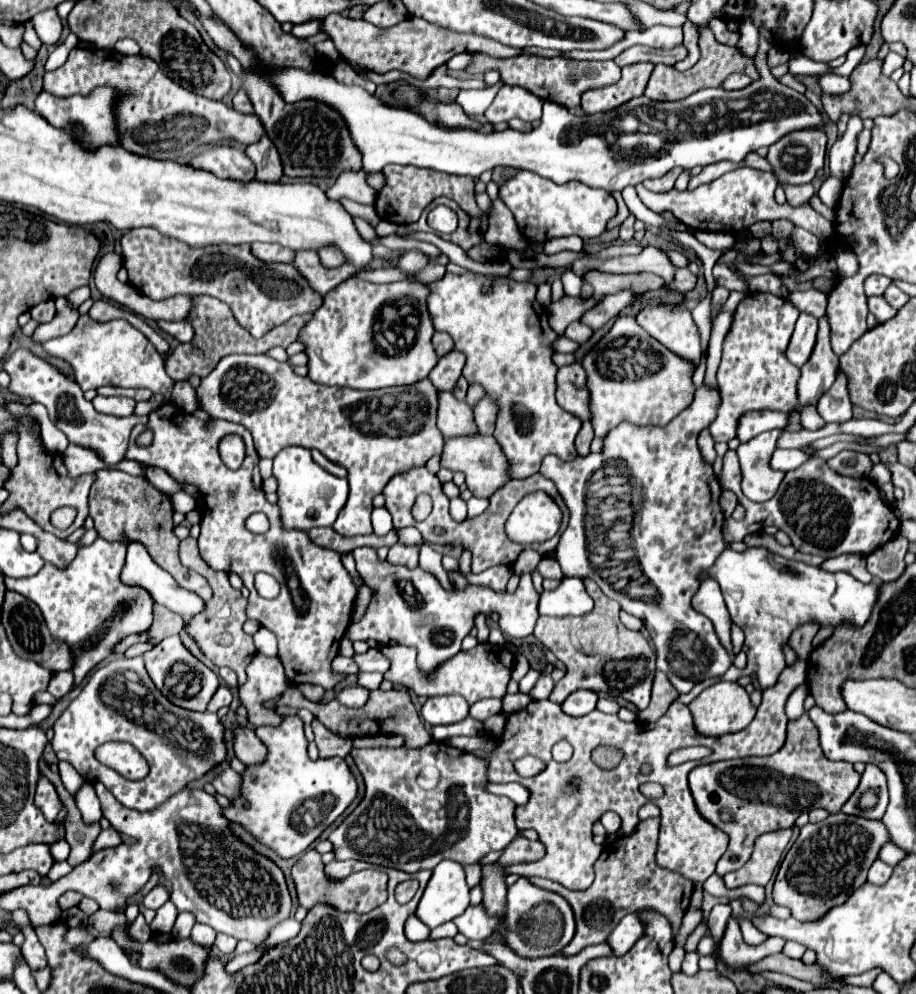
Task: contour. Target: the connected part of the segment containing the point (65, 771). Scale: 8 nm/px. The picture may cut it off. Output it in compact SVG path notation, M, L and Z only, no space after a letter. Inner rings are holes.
M59 762L59 776L61 776L65 788L67 788L71 794L75 794L75 792L79 790L79 786L85 782L85 780L79 776L79 772L77 772L71 764L67 764L67 762Z

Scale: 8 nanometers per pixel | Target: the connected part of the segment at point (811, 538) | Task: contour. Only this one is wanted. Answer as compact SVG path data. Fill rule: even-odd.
M727 450L719 480L723 488L737 494L739 502L745 506L746 511L744 519L736 525L731 525L731 521L724 521L722 534L728 544L742 541L746 535L760 533L765 526L775 524L791 538L791 544L797 550L801 550L805 544L807 554L819 554L827 558L839 554L867 556L899 532L899 520L893 514L893 510L885 502L881 502L879 488L873 480L841 476L833 468L829 468L823 458L817 456L811 456L797 470L787 472L777 494L763 504L751 502L743 496L741 470L735 450ZM887 530L889 530L889 538L887 538Z

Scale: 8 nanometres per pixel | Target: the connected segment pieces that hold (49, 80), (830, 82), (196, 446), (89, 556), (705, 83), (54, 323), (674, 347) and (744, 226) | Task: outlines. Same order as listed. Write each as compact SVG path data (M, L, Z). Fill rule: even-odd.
M77 46L71 50L61 68L45 74L43 78L43 88L53 96L85 96L95 86L113 86L123 92L117 104L121 146L139 156L151 156L157 160L185 158L209 142L231 138L249 146L265 134L257 114L241 114L227 108L223 102L187 92L163 74L159 64L147 56L123 56L115 50L103 52L99 48Z
M825 74L821 80L819 80L823 92L829 92L829 94L845 94L849 92L851 88L851 82L849 78L845 76L839 76L839 74Z
M167 402L149 412L147 426L155 434L153 444L149 448L139 448L135 444L135 436L145 430L143 424L137 424L131 430L131 444L127 446L125 460L161 468L173 480L199 488L205 500L205 516L201 516L201 534L197 540L199 554L213 570L227 574L235 572L243 580L243 586L249 588L247 618L257 620L277 634L277 658L285 668L287 680L291 684L317 684L325 690L333 690L347 678L347 674L333 672L331 662L337 656L337 644L349 626L355 598L355 586L341 564L341 554L313 544L303 530L283 528L279 508L265 500L257 466L259 456L249 430L241 424L213 420L207 426L193 414ZM229 434L237 434L245 442L245 460L239 470L229 470L219 458L219 442ZM255 512L263 512L269 518L269 530L265 534L253 534L245 528L245 520ZM257 572L267 572L279 582L281 592L275 600L265 600L255 592L253 578Z
M97 538L91 546L81 548L77 552L71 566L59 570L51 564L31 578L5 578L9 590L15 590L29 600L33 600L57 640L69 642L75 654L75 680L77 686L85 678L85 674L95 668L103 658L111 654L111 648L129 634L145 632L153 622L153 600L141 588L129 588L121 584L119 574L125 564L125 544L121 542L107 542Z
M697 24L697 28L699 28L699 50L701 50L699 62L693 68L685 70L685 72L677 72L675 68L667 68L663 64L655 66L653 72L651 72L649 84L645 88L647 98L651 98L651 100L681 100L681 98L687 98L687 96L691 96L693 92L697 92L701 88L721 86L721 82L733 72L743 72L751 80L759 80L759 72L757 72L751 58L741 56L735 48L729 48L729 46L723 46L723 44L715 42L709 24Z
M65 297L55 298L55 304L57 304L57 316L55 316L51 322L41 324L41 326L35 330L35 334L33 334L33 340L35 340L35 342L47 342L47 340L51 340L51 338L63 336L63 334L71 332L73 326L77 324L79 314L77 314L77 310L73 310L73 308L67 304Z
M649 304L637 314L637 324L667 350L677 356L685 356L691 364L695 364L695 368L699 366L699 332L689 310L679 308L673 312L667 304Z
M737 168L733 172L727 172L723 176L719 176L717 180L697 186L695 190L671 190L671 192L661 192L655 194L651 190L647 190L643 184L637 186L637 194L641 198L641 202L657 212L671 212L679 222L683 222L689 228L695 230L709 230L709 232L729 232L729 234L737 234L743 230L749 230L749 226L753 226L755 222L773 222L777 218L789 218L793 220L795 226L804 228L805 230L816 235L824 242L828 242L835 237L833 224L825 219L819 212L815 212L809 204L801 204L801 206L791 206L791 204L777 204L773 198L773 192L777 188L777 180L775 174L771 172L761 172L755 168Z

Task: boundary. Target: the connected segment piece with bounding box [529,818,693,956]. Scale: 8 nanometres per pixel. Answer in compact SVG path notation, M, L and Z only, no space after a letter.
M649 818L639 822L637 830L631 836L619 836L617 840L607 844L599 860L595 862L595 882L581 892L567 890L561 884L555 884L553 880L535 878L535 876L529 878L531 884L561 894L575 912L577 934L571 940L571 944L563 948L561 952L563 956L573 956L591 944L601 944L623 916L643 908L653 908L661 912L673 924L673 934L679 932L683 914L687 912L689 906L693 884L683 874L665 870L657 864L655 860L657 836L659 836L659 818Z

